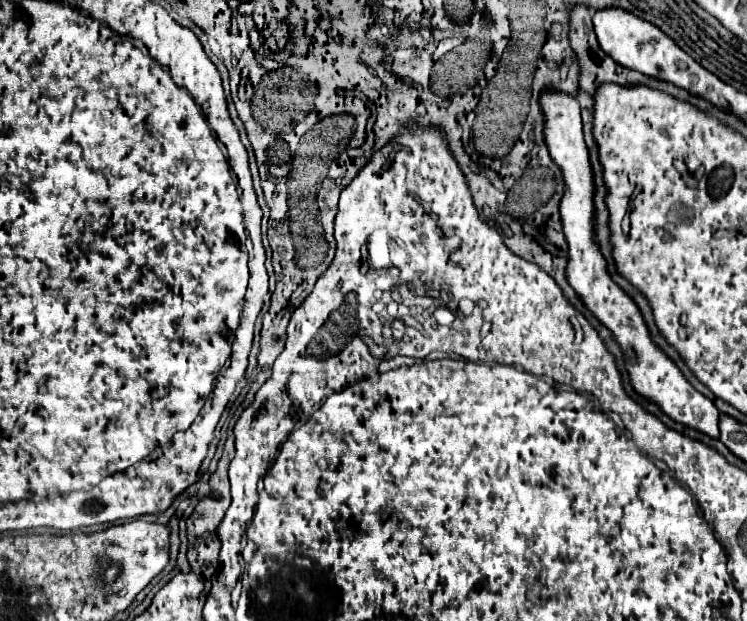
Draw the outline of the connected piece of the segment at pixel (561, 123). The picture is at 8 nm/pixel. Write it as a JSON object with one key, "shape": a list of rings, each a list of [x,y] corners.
{"shape":[[[547,90],[541,94],[539,102],[545,114],[545,140],[549,146],[549,154],[565,176],[565,194],[559,208],[561,208],[563,232],[569,244],[569,266],[567,266],[569,284],[581,296],[585,306],[613,332],[615,340],[619,342],[625,354],[625,366],[629,370],[633,388],[641,396],[659,404],[661,410],[669,414],[675,422],[683,422],[695,430],[709,434],[711,438],[719,438],[719,426],[717,426],[719,410],[709,398],[705,398],[687,382],[687,378],[677,368],[677,364],[651,340],[651,332],[647,328],[647,322],[639,306],[621,286],[613,282],[607,270],[607,260],[601,252],[601,246],[597,242],[597,232],[595,232],[595,204],[593,204],[595,176],[591,168],[589,148],[583,140],[577,100],[567,94]]]}

